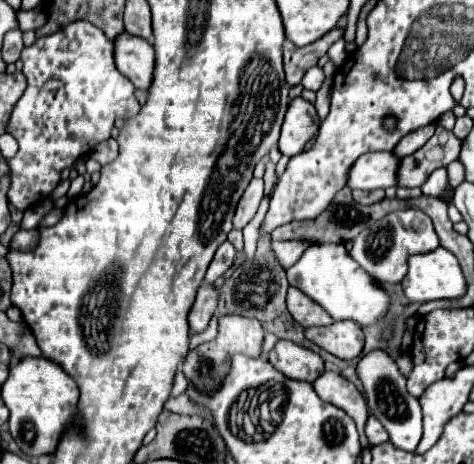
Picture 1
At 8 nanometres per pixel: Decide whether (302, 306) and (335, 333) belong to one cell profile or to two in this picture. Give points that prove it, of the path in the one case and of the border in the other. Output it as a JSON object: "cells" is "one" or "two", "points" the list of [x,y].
{"cells":"two","points":[[304,330],[309,327],[329,326],[330,324],[333,324],[335,321]]}

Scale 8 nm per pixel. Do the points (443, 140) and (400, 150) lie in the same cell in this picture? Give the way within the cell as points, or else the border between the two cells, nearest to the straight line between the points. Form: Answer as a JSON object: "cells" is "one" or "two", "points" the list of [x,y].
{"cells":"two","points":[[399,159],[404,159],[406,156],[409,156],[410,154],[416,152],[416,150],[419,150],[433,136],[433,133],[436,131],[436,125]]}

